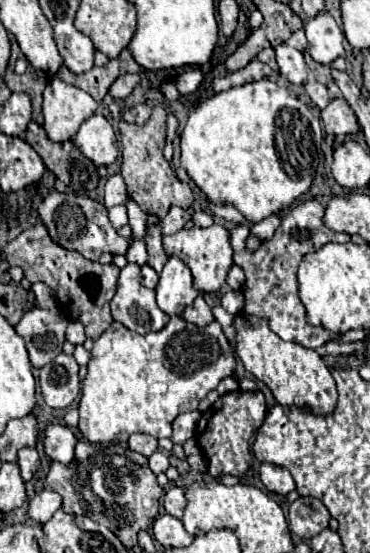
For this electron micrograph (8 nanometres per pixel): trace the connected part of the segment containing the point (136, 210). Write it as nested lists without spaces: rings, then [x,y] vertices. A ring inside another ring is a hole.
[[[128,201],[126,207],[128,207],[128,217],[130,217],[132,239],[144,241],[144,239],[146,239],[146,233],[148,233],[148,227],[146,227],[146,213],[144,213],[134,201]]]

